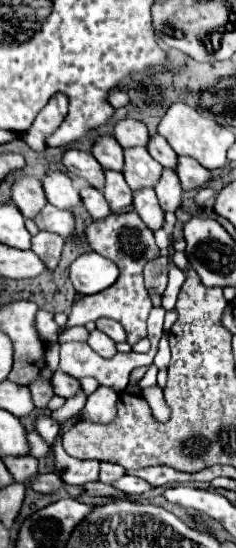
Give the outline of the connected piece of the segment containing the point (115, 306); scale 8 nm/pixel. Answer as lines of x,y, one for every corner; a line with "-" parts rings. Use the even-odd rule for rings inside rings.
127,211
127,213
111,213
105,221
93,221
87,229
87,243
91,245
93,251
97,251
99,255
111,259
117,267
119,267
119,279
105,289
103,293
97,295
89,295
89,297
81,297
79,301
75,301
71,313
69,313
69,321
65,327
59,329
65,331
67,327
73,325
85,325
89,321
97,321
101,317
109,317
115,319
123,325
125,333
127,333
127,343
133,345
139,339
143,339
147,335
145,331
145,323
147,323
147,315
151,311
151,299
149,293
143,285
143,267
151,261
159,257
159,247
155,243
153,231
141,221
141,217
137,215
137,211

